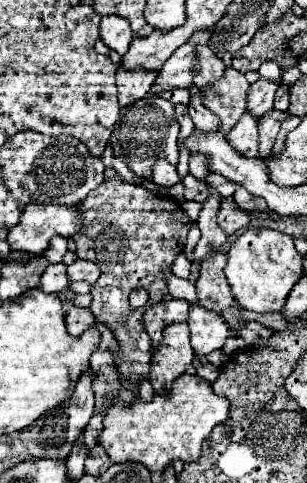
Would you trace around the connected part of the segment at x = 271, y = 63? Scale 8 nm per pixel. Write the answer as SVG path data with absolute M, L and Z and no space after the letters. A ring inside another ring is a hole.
M265 60L259 68L259 76L269 76L269 80L275 80L275 82L281 82L281 68L275 60Z

